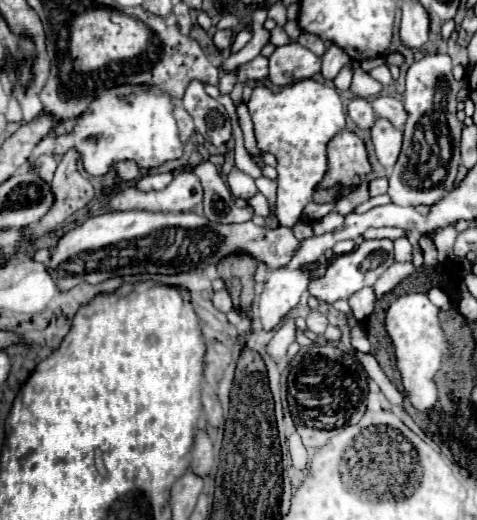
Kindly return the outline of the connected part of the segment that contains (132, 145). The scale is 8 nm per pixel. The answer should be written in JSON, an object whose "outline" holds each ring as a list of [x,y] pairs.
{"outline":[[[118,86],[102,92],[78,120],[72,132],[54,140],[52,154],[64,154],[68,148],[82,152],[84,170],[92,176],[106,174],[118,160],[134,160],[142,168],[158,168],[168,160],[182,156],[184,148],[178,136],[178,126],[172,116],[172,100],[164,92],[154,92],[146,86]]]}

